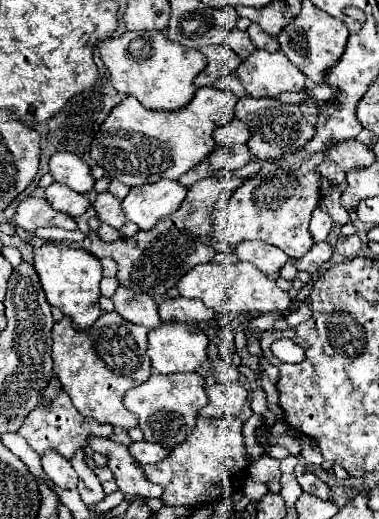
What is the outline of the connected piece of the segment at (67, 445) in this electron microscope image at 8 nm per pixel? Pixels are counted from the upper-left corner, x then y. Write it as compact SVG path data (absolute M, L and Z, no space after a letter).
M62 390L62 392L58 394L58 398L50 404L50 408L38 406L36 410L32 410L32 412L28 414L28 418L24 420L22 428L18 430L18 434L24 436L26 442L28 442L38 454L44 454L46 450L56 450L56 452L60 452L64 458L72 458L72 454L74 454L78 448L84 448L88 436L104 436L104 438L108 438L110 432L112 432L112 426L92 422L92 418L84 418L84 416L72 406L72 400L68 398L68 394L66 394L64 390Z

